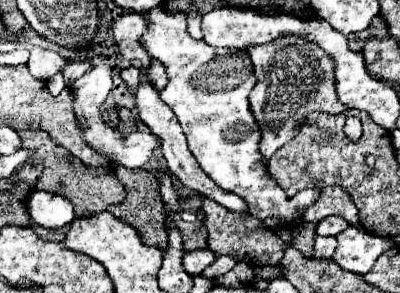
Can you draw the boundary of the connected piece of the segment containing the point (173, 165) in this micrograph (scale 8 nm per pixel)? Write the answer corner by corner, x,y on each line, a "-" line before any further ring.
144,80
142,86
140,86
138,92
136,92
136,106
138,106
138,116
140,116
140,120
142,120
142,122
150,128
150,132
160,140
162,154
164,154
166,164
168,164
168,172
170,172
172,176
176,176
182,186
186,186
186,188
190,188
190,190
194,190
194,192
198,192
198,194
204,194
204,196
208,196
208,198
214,198
218,204
222,204
222,206
226,206
226,208
230,208
230,210
238,210
238,214
246,212
246,204
244,204
236,194
230,194
230,192
226,192
226,190
214,186
214,182
210,182
210,178
206,178
206,174
202,174
202,170
198,170
198,164
194,162
194,156
192,156
190,150
188,150
184,132
182,132
182,128
180,128
180,124
178,124
174,112
172,112
166,104
160,102
158,90
154,90
154,88
148,84
148,80

